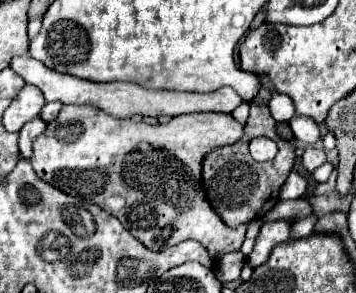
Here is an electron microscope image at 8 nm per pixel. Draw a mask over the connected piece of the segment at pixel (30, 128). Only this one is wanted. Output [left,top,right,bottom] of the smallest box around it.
[20,117,46,159]

